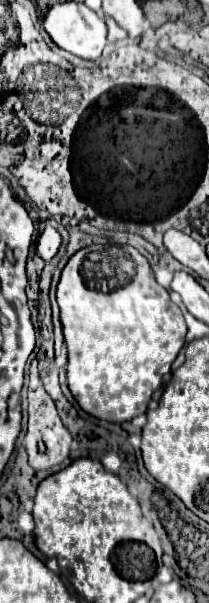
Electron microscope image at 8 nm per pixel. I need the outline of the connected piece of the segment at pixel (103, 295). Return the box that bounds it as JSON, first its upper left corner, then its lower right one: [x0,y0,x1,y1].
[56,245,186,423]

